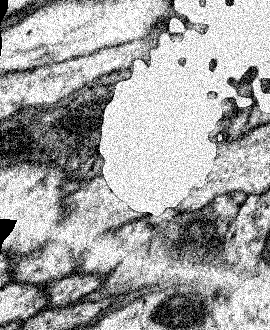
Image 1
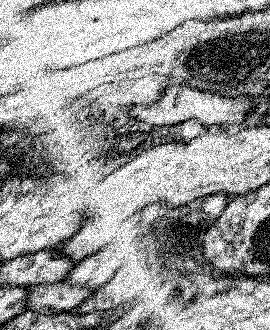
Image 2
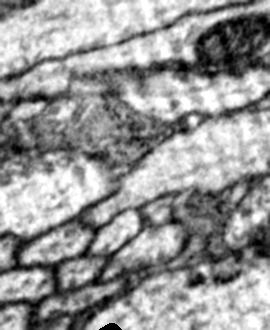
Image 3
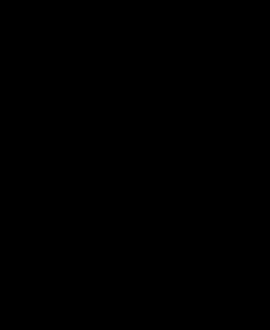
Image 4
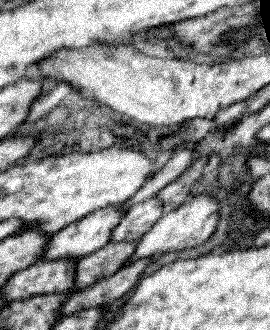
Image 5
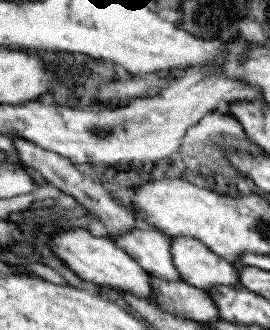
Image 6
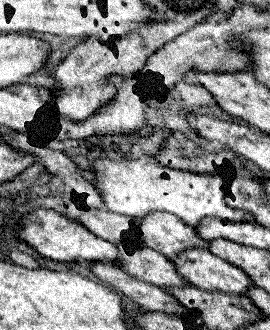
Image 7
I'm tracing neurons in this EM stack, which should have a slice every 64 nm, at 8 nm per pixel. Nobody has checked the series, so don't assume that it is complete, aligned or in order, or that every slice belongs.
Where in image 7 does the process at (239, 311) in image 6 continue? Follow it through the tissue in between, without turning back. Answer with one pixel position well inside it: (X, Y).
(200, 269)

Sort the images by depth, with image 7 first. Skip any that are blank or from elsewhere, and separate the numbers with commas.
7, 6, 5, 3, 2, 1

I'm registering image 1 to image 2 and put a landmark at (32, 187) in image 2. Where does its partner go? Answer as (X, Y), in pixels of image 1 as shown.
(30, 168)

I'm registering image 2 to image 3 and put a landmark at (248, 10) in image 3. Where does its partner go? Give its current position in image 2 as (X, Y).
(246, 29)

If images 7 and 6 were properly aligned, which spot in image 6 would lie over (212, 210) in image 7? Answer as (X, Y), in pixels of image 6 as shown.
(235, 240)

